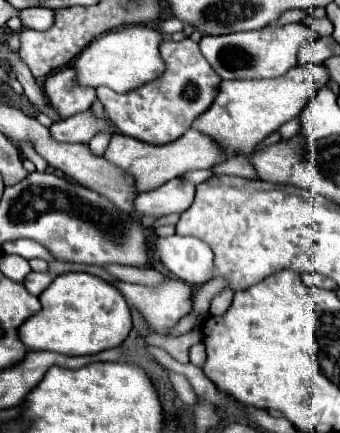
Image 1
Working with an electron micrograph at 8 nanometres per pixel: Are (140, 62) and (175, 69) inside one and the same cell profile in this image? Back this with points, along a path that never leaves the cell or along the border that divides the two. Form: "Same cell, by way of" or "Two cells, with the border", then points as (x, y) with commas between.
Two cells, with the border (135, 89), (145, 86), (145, 83), (153, 82), (165, 71), (165, 62), (159, 51), (160, 44), (165, 39)

